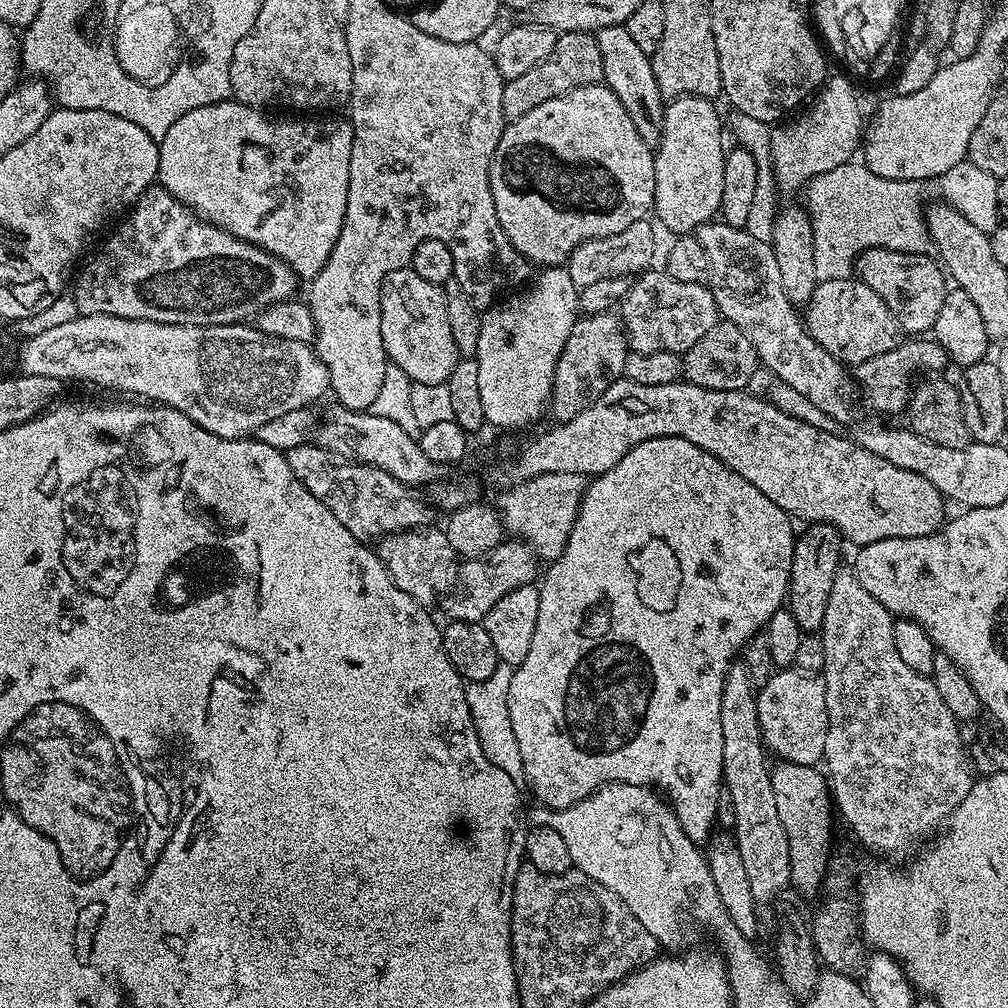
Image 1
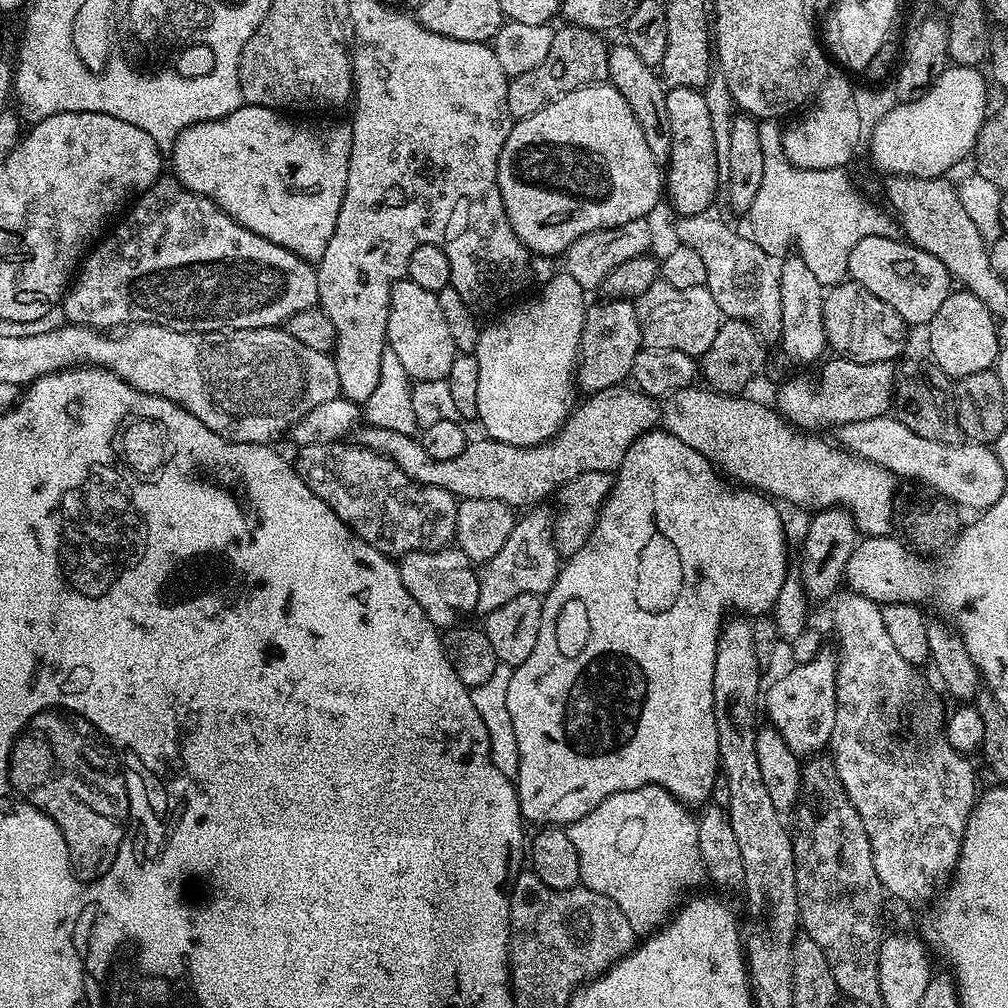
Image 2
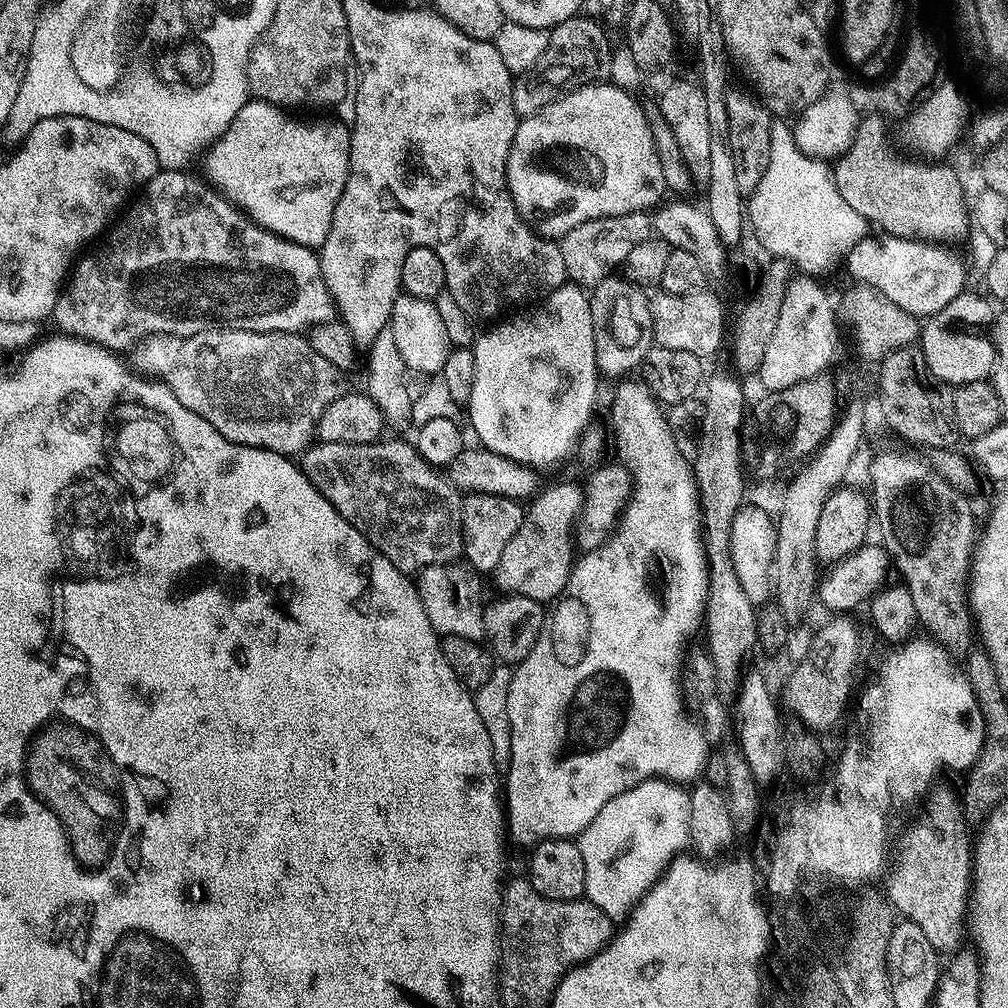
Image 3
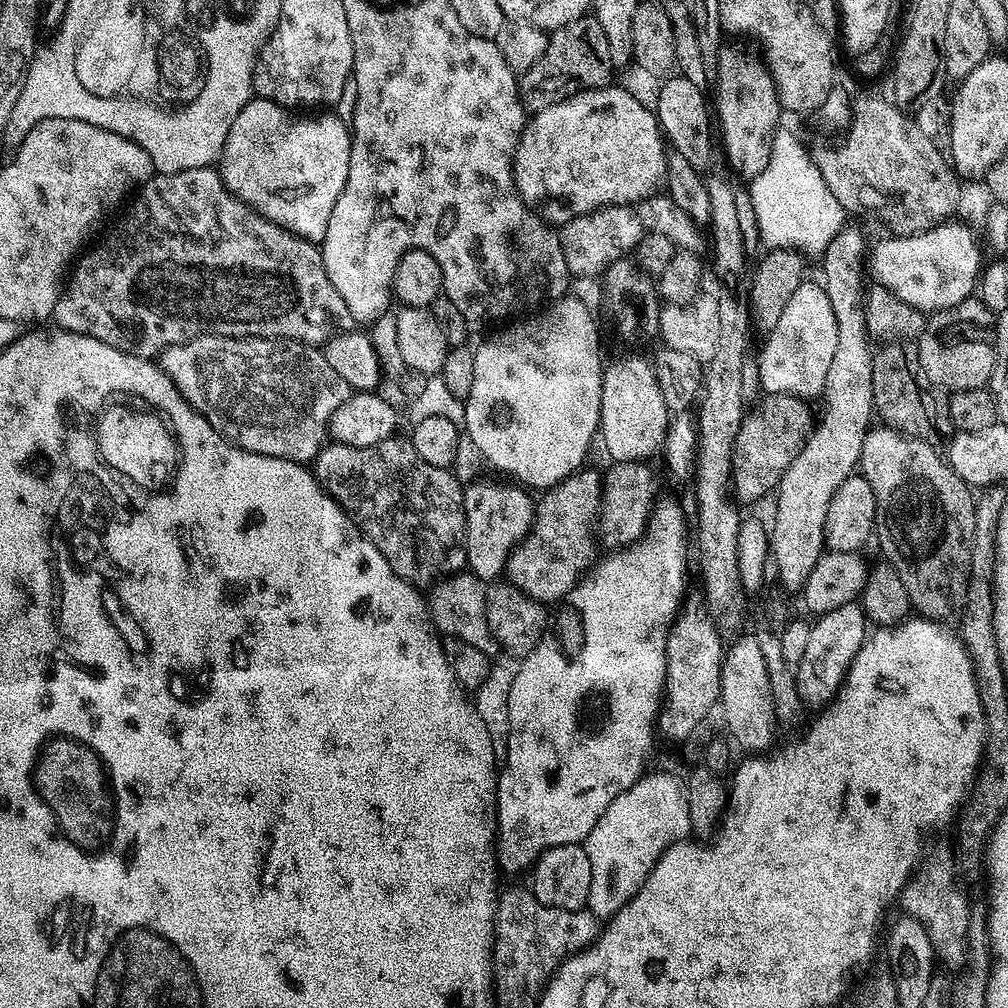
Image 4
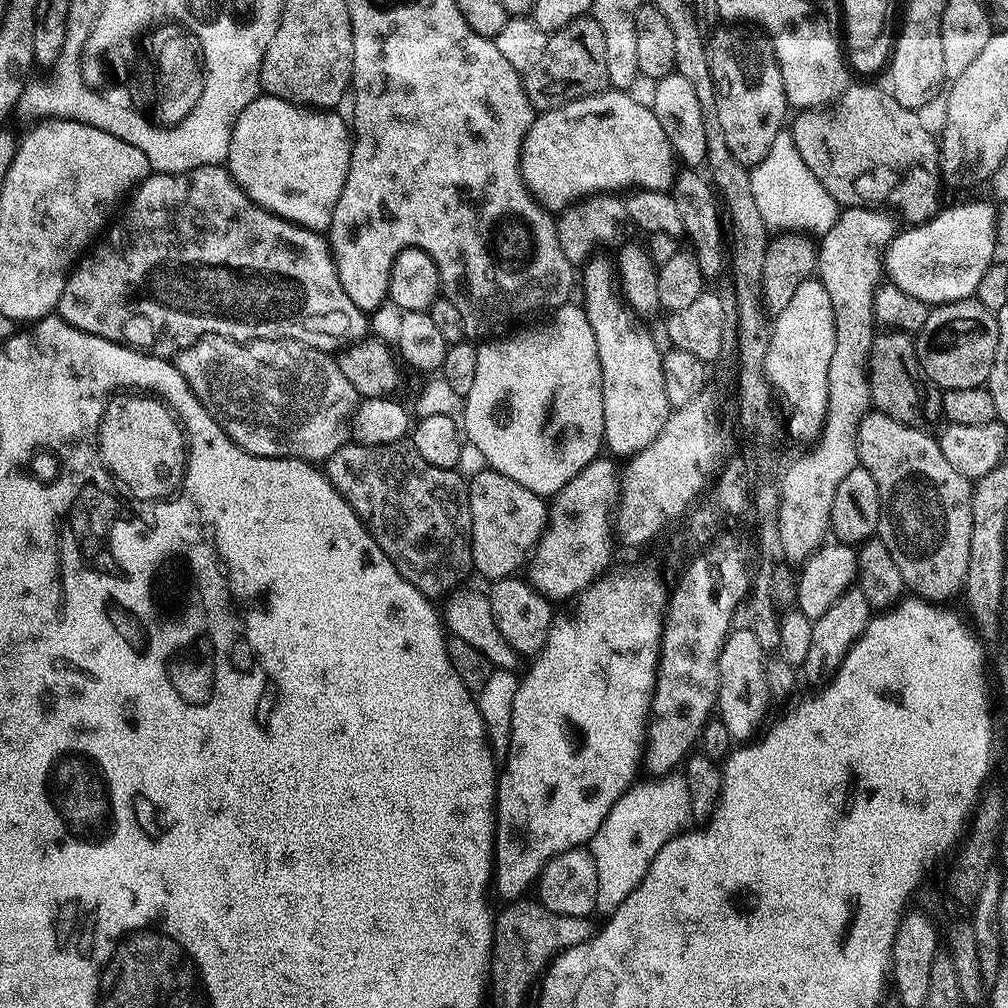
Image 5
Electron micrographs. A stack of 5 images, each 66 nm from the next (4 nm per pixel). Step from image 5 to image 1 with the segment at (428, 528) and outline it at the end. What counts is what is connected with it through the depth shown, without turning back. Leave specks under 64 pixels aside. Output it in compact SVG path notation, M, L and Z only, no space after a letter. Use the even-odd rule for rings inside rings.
M315 442L294 446L286 455L290 470L294 470L298 482L302 482L302 486L306 486L306 490L310 490L310 494L314 494L314 498L318 498L318 502L322 502L326 510L330 510L330 514L334 514L334 518L338 518L338 522L342 522L342 526L346 526L346 530L350 530L350 534L362 542L376 542L392 532L407 532L429 523L429 505L421 497L420 501L409 485L398 482L398 478L386 470L380 470L378 466L345 462L324 448L319 448Z

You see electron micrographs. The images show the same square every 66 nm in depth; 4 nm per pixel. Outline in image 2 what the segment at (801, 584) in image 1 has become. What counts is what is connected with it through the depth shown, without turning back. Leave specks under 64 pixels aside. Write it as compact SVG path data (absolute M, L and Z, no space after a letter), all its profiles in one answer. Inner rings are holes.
M821 508L804 532L804 545L800 548L798 575L809 601L831 601L845 583L844 571L858 543L856 524L844 508ZM841 584L841 588L840 588ZM840 588L840 589L839 589Z

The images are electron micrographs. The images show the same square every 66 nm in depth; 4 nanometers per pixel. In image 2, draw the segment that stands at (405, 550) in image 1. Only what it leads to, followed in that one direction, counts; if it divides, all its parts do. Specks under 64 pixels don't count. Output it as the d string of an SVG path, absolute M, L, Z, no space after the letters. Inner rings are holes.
M455 546L439 548L436 552L407 552L399 557L400 577L410 590L414 602L426 610L426 618L438 630L457 627L461 623L460 612L473 613L478 602L478 572L472 560Z

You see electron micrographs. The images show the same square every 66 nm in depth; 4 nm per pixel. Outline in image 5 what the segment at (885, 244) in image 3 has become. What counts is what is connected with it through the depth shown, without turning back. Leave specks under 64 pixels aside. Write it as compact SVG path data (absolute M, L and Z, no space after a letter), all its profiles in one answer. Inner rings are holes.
M972 200L969 204L956 204L953 208L941 207L925 224L905 227L905 232L904 229L897 231L884 250L884 272L887 279L898 286L898 290L910 294L910 298L916 298L929 306L975 297L978 282L982 282L982 276L994 262L995 256L992 255L998 252L996 213L997 209L991 208L986 201Z

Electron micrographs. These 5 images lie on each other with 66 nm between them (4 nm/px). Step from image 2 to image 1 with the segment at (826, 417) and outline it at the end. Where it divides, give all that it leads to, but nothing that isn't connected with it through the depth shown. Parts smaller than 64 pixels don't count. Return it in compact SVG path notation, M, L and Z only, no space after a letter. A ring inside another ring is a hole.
M908 338L894 350L886 354L878 354L878 358L870 358L866 362L855 365L854 379L858 385L859 395L876 412L903 413L908 406L908 398L912 395L914 381L924 374L940 374L950 361L946 350L932 338Z

